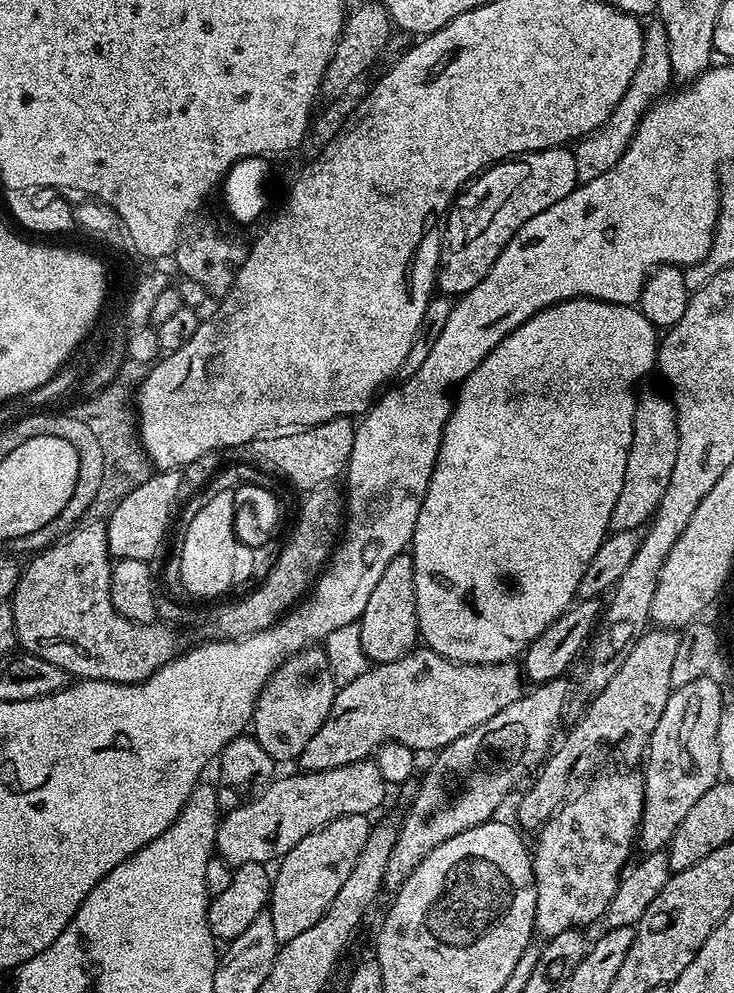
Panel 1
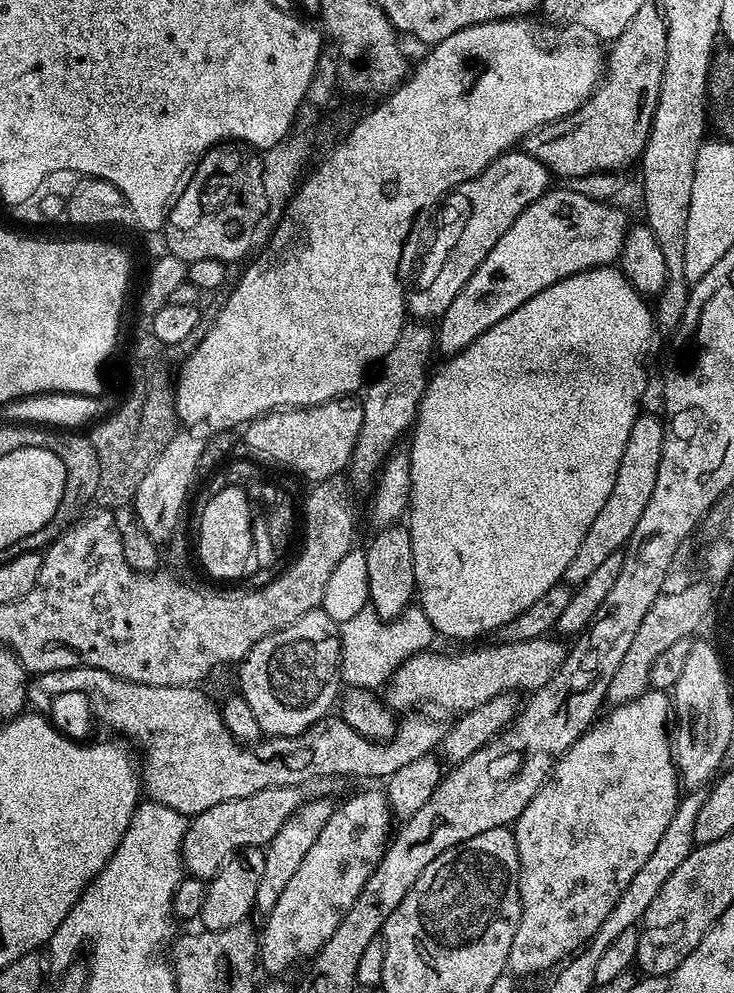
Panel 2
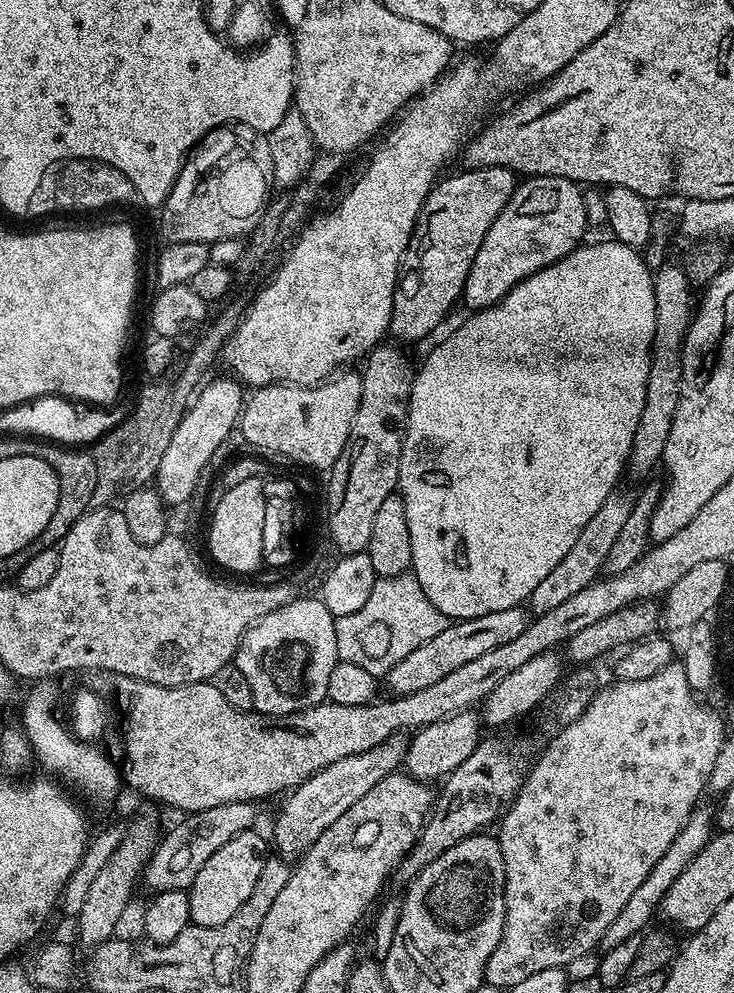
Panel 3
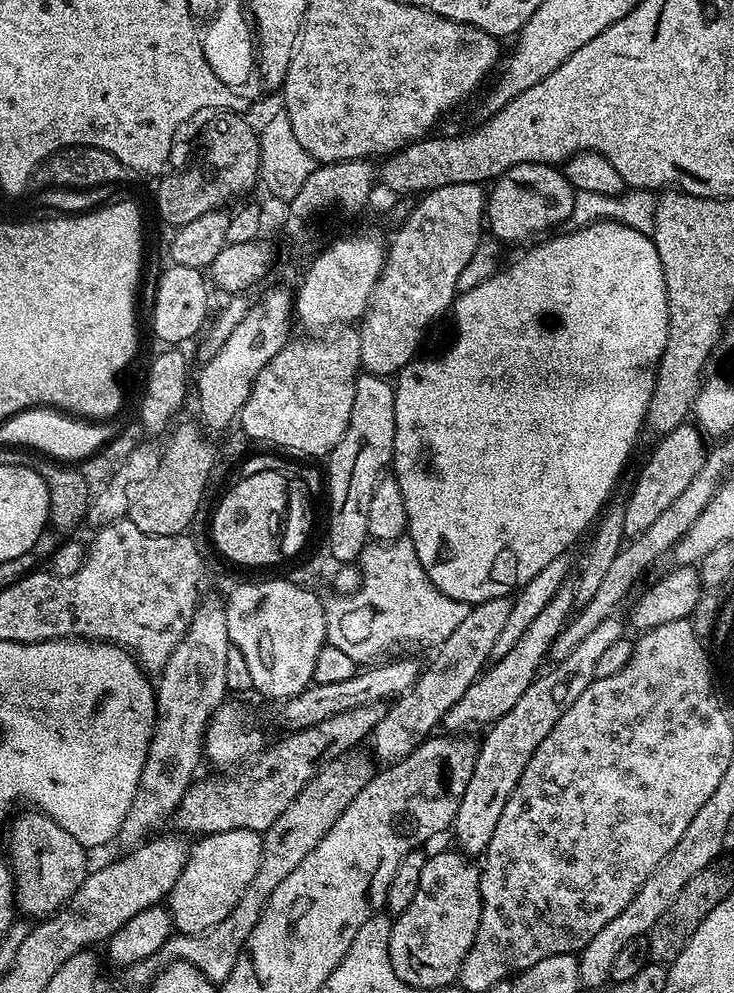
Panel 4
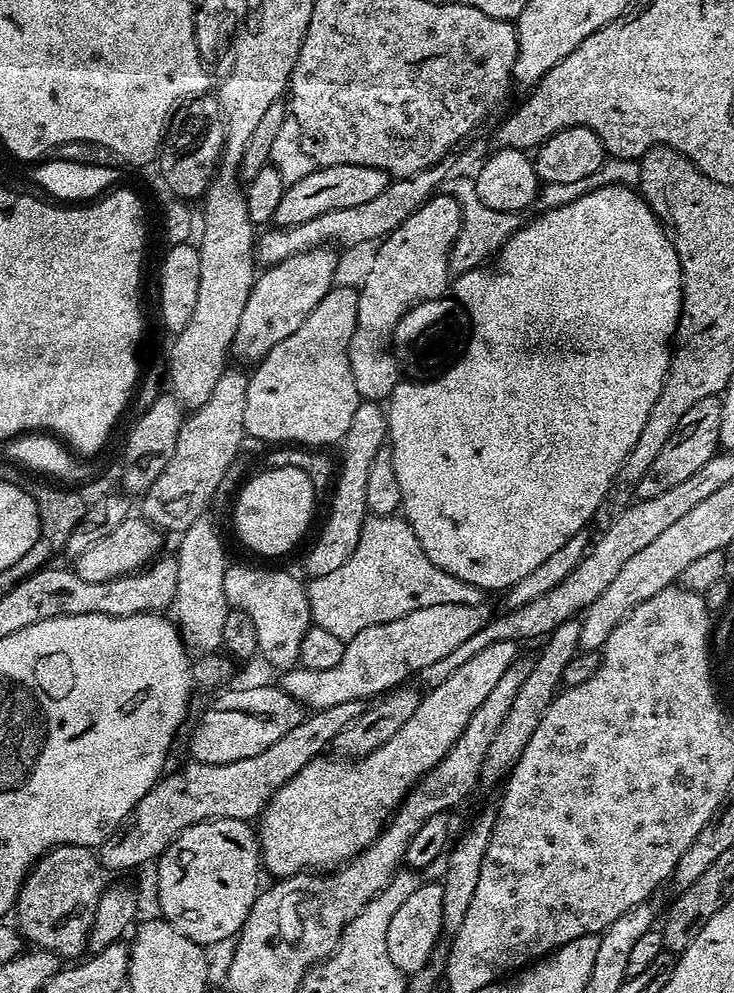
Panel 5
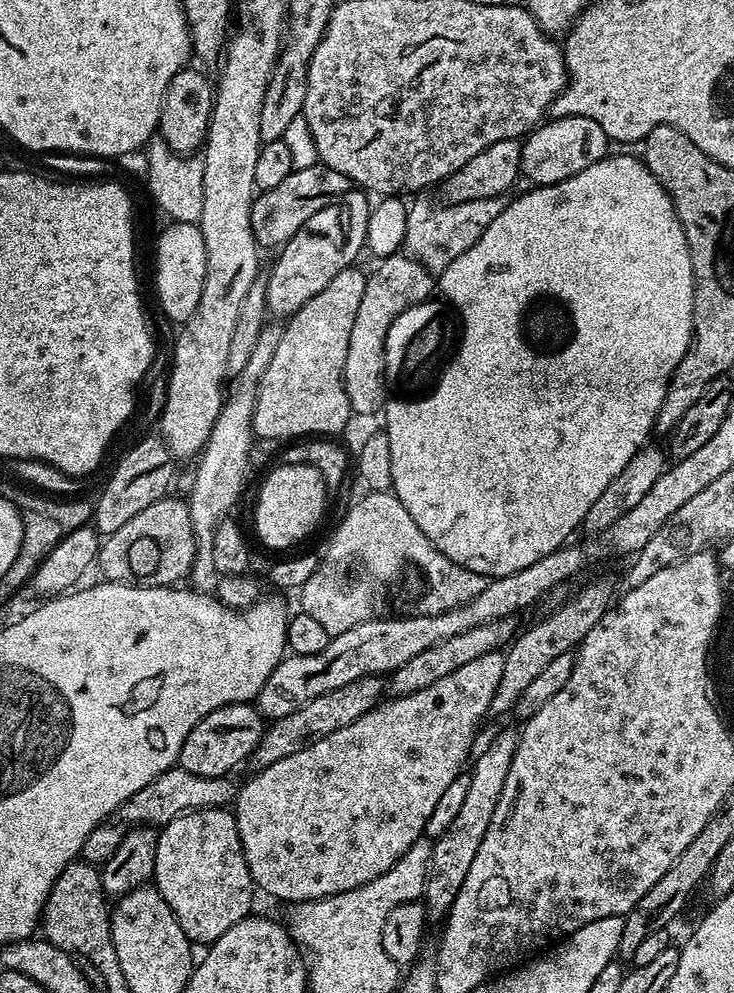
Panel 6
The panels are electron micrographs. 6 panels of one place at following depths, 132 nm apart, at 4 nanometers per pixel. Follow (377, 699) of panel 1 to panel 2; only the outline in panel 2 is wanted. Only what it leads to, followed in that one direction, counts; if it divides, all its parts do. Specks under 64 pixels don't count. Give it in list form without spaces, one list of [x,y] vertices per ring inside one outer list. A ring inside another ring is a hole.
[[[539,636],[526,642],[513,640],[495,643],[490,648],[476,648],[473,652],[460,652],[457,656],[447,656],[444,652],[436,652],[437,650],[417,652],[402,662],[402,666],[398,666],[388,681],[388,708],[412,710],[423,705],[420,704],[423,700],[429,700],[440,708],[449,708],[452,714],[469,712],[503,692],[536,692],[546,686],[546,682],[550,682],[558,670],[562,670],[562,662],[566,662],[568,657],[568,648],[560,638]]]

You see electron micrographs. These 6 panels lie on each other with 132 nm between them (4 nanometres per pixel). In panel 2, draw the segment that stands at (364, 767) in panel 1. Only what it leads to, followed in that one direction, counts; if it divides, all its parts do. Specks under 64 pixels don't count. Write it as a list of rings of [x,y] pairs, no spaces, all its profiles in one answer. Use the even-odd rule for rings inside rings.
[[[267,788],[246,798],[218,802],[218,806],[210,806],[210,810],[202,810],[202,814],[191,817],[184,835],[184,848],[180,852],[183,871],[207,882],[228,861],[229,856],[245,848],[268,845],[274,834],[282,830],[286,818],[290,818],[298,807],[296,794],[296,788]]]

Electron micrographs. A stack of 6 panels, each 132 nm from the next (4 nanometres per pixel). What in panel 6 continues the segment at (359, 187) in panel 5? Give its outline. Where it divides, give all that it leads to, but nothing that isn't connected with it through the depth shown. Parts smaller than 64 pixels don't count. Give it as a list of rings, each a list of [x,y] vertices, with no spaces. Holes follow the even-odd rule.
[[[316,163],[305,169],[295,169],[286,175],[278,186],[268,191],[261,191],[253,199],[250,222],[254,230],[254,238],[261,249],[279,249],[287,240],[294,238],[298,230],[318,210],[336,203],[342,197],[353,191],[352,181],[346,178],[346,174],[338,174],[338,170],[330,170],[324,164]]]

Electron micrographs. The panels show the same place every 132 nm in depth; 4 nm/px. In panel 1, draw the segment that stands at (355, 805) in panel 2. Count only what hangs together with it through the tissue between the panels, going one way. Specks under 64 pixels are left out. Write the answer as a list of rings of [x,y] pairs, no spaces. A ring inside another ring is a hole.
[[[350,814],[306,834],[278,861],[280,869],[272,876],[270,911],[274,922],[274,934],[281,944],[290,942],[302,930],[314,926],[322,914],[334,902],[338,889],[346,882],[354,866],[354,858],[366,846],[370,820],[368,816]]]

